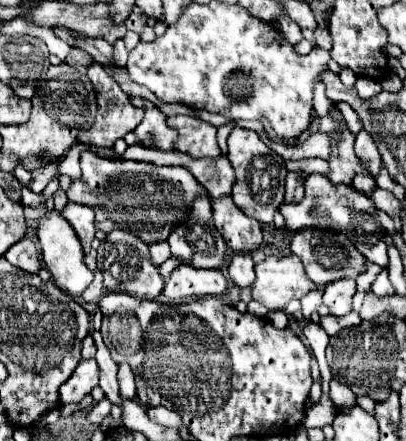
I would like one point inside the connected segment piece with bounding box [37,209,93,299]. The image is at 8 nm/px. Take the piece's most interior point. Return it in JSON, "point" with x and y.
{"point":[61,250]}

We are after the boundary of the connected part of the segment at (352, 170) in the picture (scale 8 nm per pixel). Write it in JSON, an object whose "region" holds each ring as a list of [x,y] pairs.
{"region":[[[347,127],[341,129],[341,141],[339,143],[333,139],[333,135],[329,135],[329,139],[331,139],[331,157],[327,159],[327,163],[329,163],[327,179],[333,185],[341,185],[341,183],[351,185],[355,175],[369,175],[367,167],[363,165],[363,161],[353,151],[355,135]]]}

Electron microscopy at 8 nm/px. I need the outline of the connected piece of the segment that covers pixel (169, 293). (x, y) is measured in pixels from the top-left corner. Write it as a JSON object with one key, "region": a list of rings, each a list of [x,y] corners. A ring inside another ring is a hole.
{"region":[[[179,265],[169,277],[163,297],[169,303],[175,303],[189,297],[223,295],[225,291],[227,279],[219,269],[195,269],[191,265]]]}

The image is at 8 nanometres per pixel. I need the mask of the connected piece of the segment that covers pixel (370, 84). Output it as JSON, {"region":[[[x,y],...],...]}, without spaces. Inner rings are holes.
{"region":[[[357,79],[355,87],[357,87],[361,99],[371,99],[371,97],[375,97],[375,95],[379,95],[383,91],[381,83],[377,79]]]}

